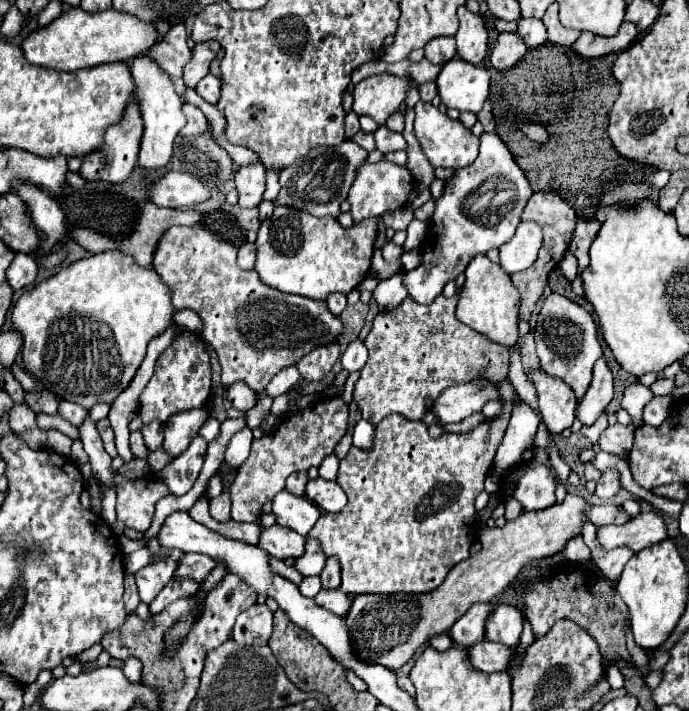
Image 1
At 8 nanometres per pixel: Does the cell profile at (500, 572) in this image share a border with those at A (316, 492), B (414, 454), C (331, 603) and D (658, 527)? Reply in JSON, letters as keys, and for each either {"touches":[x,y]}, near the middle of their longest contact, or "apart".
{"A":"apart","B":{"touches":[413,592]},"C":{"touches":[348,607]},"D":{"touches":[613,524]}}

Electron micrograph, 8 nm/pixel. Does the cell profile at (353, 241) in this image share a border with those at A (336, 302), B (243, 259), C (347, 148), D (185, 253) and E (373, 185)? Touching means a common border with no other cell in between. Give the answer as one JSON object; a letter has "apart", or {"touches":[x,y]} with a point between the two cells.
{"A":{"touches":[335,291]},"B":{"touches":[255,256]},"C":{"touches":[306,211]},"D":{"touches":[285,293]},"E":{"touches":[380,214]}}

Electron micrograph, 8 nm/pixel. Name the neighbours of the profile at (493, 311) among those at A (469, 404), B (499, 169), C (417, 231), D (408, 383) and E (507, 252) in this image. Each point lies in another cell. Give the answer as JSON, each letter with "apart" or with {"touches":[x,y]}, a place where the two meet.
{"A":"apart","B":{"touches":[472,258]},"C":"apart","D":{"touches":[472,328]},"E":{"touches":[504,269]}}

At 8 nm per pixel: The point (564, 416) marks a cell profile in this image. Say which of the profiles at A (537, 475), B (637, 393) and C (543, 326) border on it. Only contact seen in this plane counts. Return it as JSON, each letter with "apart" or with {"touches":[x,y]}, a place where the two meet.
{"A":"apart","B":"apart","C":{"touches":[562,380]}}

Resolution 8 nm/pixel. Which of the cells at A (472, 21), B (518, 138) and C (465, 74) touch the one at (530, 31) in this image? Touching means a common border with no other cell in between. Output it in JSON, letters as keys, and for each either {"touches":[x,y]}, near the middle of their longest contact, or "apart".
{"A":"apart","B":{"touches":[537,46]},"C":"apart"}

